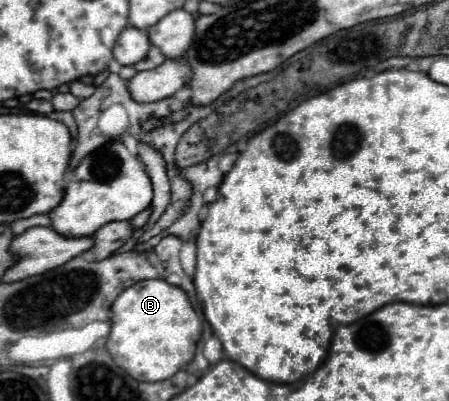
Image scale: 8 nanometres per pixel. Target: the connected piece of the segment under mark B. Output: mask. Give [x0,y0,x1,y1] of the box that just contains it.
[106,279,202,381]

